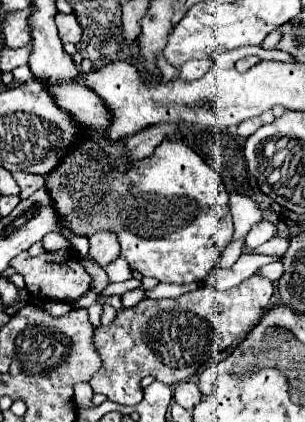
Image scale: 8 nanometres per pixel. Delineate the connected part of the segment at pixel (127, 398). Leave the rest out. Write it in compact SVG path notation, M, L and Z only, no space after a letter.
M253 275L229 291L217 291L211 285L201 285L199 289L189 291L177 299L145 299L131 309L123 309L117 313L115 321L109 327L101 325L95 329L95 345L103 359L103 365L93 375L89 385L93 387L95 393L107 395L109 401L121 405L137 405L143 401L141 379L147 375L153 375L157 381L167 385L177 385L181 381L187 381L197 371L207 367L211 361L221 361L223 353L239 337L243 339L249 335L249 331L267 313L271 295L273 295L273 283L259 275Z

